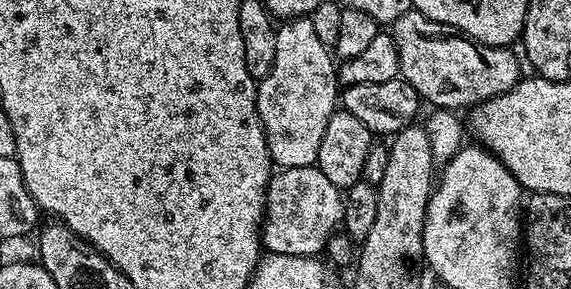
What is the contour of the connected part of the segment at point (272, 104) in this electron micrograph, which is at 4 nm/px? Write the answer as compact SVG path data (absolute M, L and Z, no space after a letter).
M311 16L285 20L277 28L276 38L278 51L274 67L270 75L259 78L256 86L258 115L262 119L272 164L280 169L315 165L318 159L318 147L322 144L322 134L326 131L326 123L330 123L330 115L338 108L338 65L329 46L324 45L322 39L318 39Z

